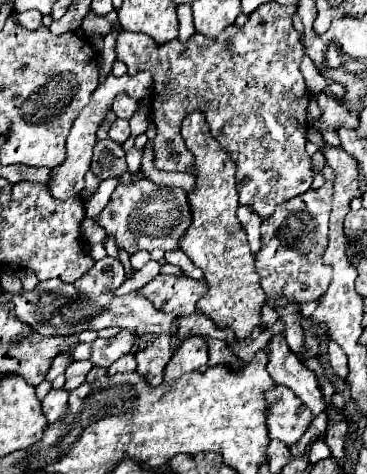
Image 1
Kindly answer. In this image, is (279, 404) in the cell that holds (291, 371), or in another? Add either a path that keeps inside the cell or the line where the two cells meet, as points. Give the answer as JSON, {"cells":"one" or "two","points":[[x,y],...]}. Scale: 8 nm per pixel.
{"cells":"two","points":[[277,385],[290,389],[291,393],[294,393],[295,397],[298,397],[299,401],[302,401],[302,404],[312,411],[313,417]]}

